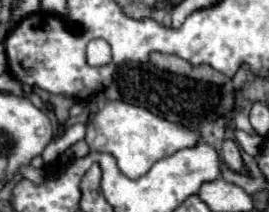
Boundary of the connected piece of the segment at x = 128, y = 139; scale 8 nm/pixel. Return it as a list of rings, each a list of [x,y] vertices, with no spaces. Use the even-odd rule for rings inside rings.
[[[108,101],[94,115],[90,123],[86,123],[86,143],[90,151],[110,153],[116,157],[118,167],[130,179],[140,179],[150,171],[150,167],[184,147],[192,147],[198,141],[198,133],[188,131],[180,125],[174,125],[166,119],[156,117],[148,109],[124,103],[124,101]]]

